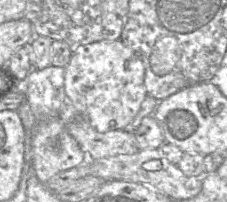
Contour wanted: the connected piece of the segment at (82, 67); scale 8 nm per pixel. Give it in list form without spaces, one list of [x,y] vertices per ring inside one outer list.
[[[120,39],[77,47],[64,70],[67,100],[85,114],[92,127],[100,133],[124,130],[136,117],[148,95],[144,85],[144,65]]]

